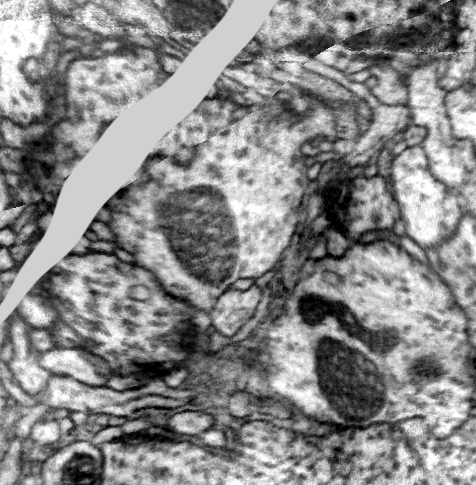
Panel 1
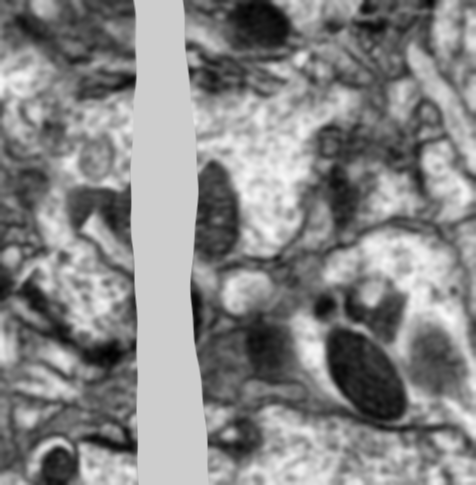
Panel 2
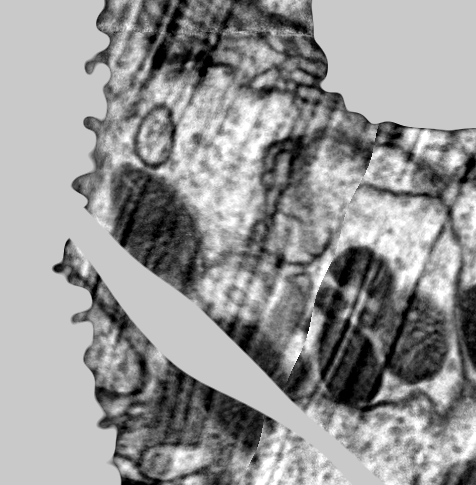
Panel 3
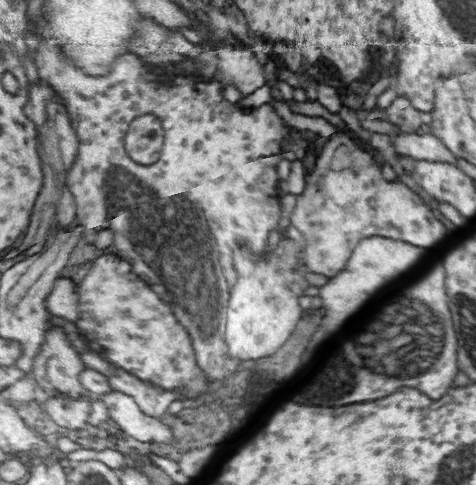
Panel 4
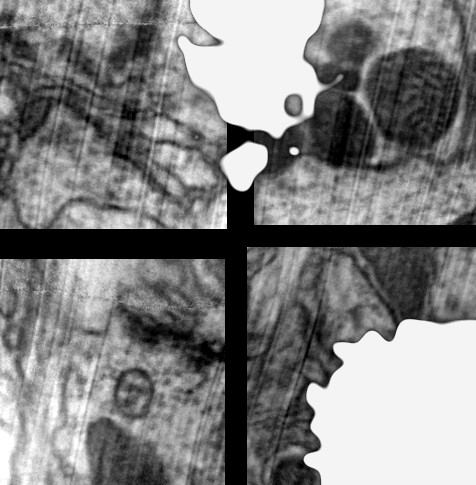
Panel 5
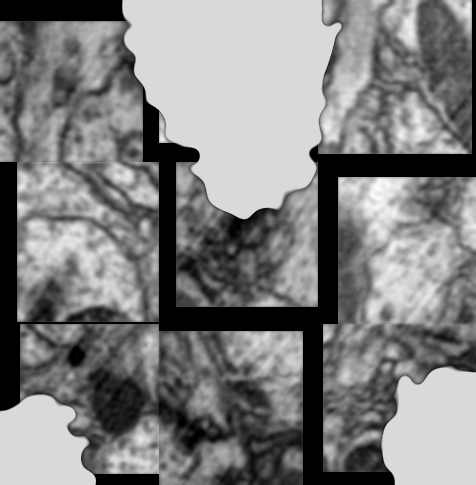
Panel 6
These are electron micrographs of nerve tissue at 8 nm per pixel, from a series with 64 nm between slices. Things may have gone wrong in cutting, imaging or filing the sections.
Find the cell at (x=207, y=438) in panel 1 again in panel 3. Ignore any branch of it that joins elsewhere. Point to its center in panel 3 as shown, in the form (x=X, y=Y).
(x=195, y=483)

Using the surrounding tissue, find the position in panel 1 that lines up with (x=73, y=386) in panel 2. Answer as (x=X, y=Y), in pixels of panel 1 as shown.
(x=101, y=396)

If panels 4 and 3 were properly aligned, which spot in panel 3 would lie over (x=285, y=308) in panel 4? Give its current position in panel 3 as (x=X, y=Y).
(x=276, y=284)

